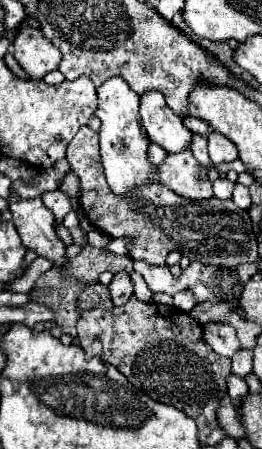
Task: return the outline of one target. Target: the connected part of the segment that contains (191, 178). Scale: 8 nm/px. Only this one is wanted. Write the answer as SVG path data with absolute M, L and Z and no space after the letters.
M184 149L184 153L168 153L158 169L160 183L182 197L210 199L214 195L208 169L194 159L192 149Z

